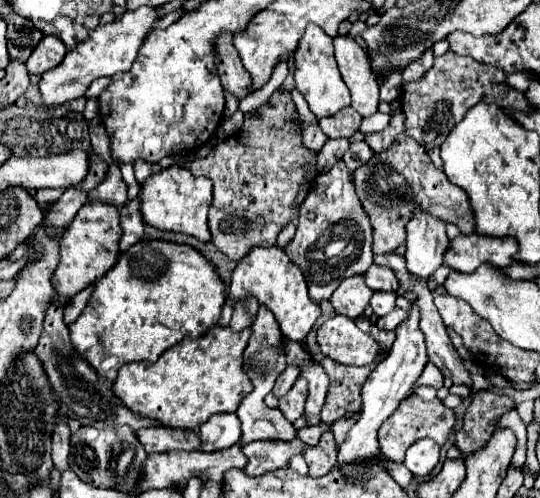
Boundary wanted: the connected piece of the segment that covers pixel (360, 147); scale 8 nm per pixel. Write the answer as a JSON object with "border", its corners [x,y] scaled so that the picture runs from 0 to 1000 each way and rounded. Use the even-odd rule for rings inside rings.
{"border":[[[663,283],[663,287],[652,287],[648,299],[633,311],[633,323],[641,327],[641,335],[652,343],[659,339],[659,331],[670,331],[674,323],[681,323],[689,315],[689,299],[674,287],[674,283]]]}

